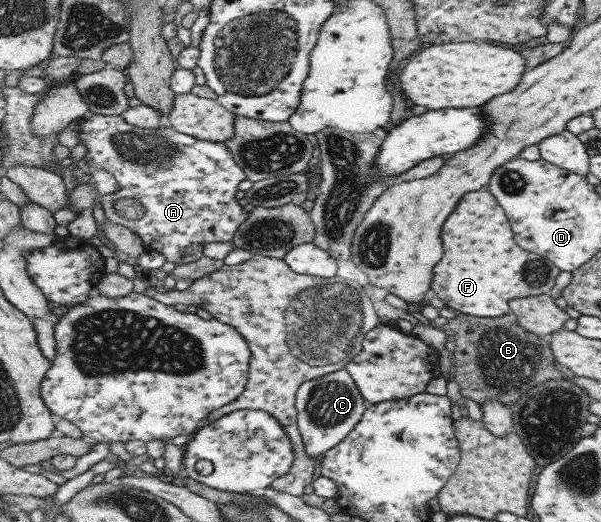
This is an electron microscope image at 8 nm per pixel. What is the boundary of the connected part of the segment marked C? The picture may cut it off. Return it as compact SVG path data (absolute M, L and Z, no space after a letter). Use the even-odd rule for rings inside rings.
M346 368L324 376L319 380L308 381L307 384L304 384L298 390L297 397L298 427L302 431L303 443L305 443L307 454L316 458L321 458L326 451L343 442L361 422L365 411L372 407L372 404L363 398L356 381L353 380Z

